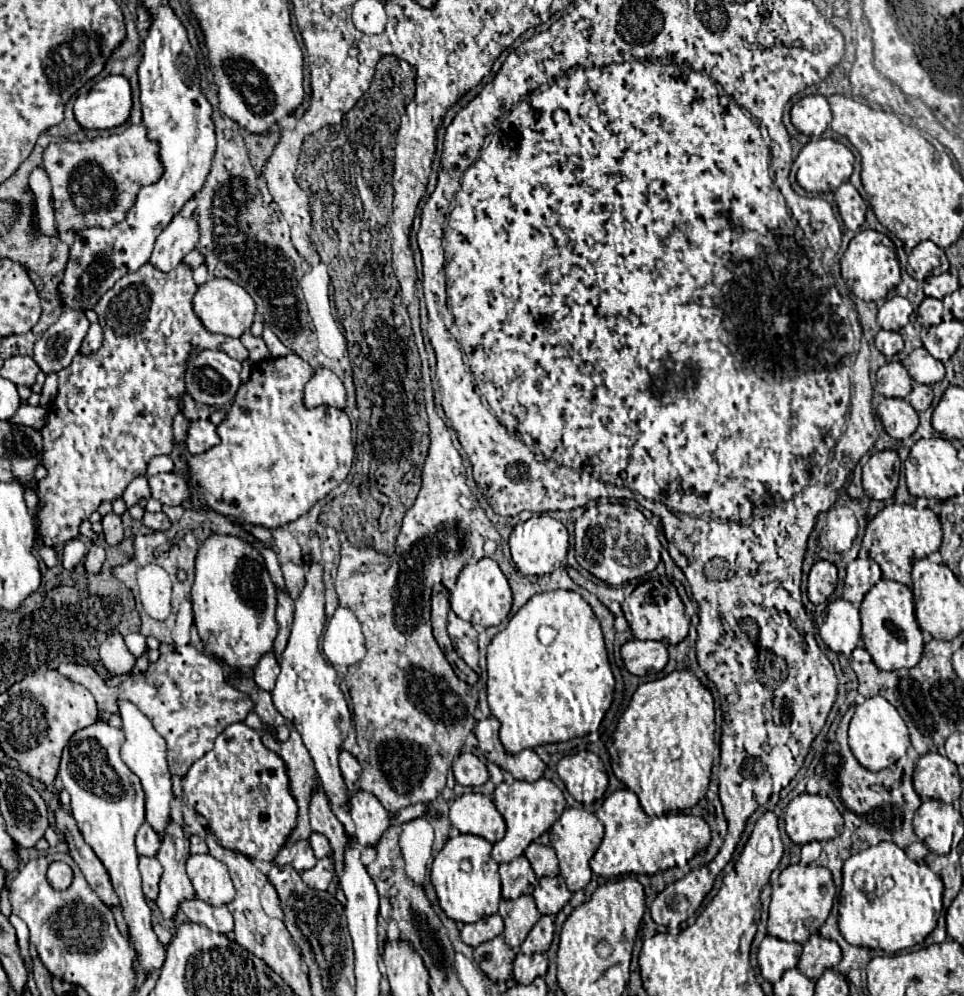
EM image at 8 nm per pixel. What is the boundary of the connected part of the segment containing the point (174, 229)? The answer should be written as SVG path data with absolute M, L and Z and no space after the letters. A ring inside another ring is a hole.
M173 217L173 221L163 229L155 241L153 255L149 263L159 271L167 273L183 263L185 255L195 249L199 239L197 221L193 217Z

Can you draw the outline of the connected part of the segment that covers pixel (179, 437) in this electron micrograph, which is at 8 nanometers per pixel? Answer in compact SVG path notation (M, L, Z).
M177 413L175 415L175 421L173 421L173 437L175 437L175 443L183 443L185 441L187 427L189 427L189 421L183 417L183 413Z

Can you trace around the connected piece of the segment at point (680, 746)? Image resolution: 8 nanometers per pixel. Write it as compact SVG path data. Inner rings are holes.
M673 671L633 693L609 741L609 755L613 773L639 797L647 815L683 811L705 797L715 751L713 715L709 689L689 671Z

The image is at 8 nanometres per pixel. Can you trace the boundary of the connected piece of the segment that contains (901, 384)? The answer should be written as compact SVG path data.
M891 361L879 367L877 385L875 385L877 393L885 397L907 397L911 393L911 387L913 379L899 361Z

